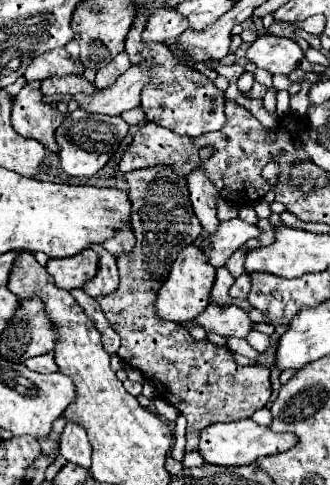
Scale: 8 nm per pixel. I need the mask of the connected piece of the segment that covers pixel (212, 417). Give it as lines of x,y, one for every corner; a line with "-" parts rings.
156,166
156,168
134,170
134,172
124,174
124,178
130,186
128,196
132,202
132,230
136,236
136,246
132,254
122,254
118,258
118,272
120,272
118,290
106,298
98,298
98,304
102,306
102,312
108,318
114,332
122,338
122,344
118,348
118,356
122,358
122,362
126,366
140,370
144,378
154,384
158,396
170,402
188,420
186,452
192,452
192,450
198,450
202,428
216,424
216,422
232,422
240,418
250,418
256,410
268,404
270,394
272,394
270,368
262,364
238,366
232,358
232,352
226,346
216,346
210,340
194,340
184,326
160,320
156,316
156,310
154,310
156,292
162,288
164,280
168,278
168,272
176,256
180,254
180,250
198,240
198,236
202,234
202,226
194,216
194,210
188,198
186,180
180,178
176,172
172,172
170,168

